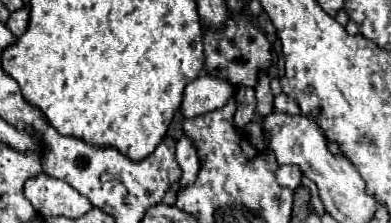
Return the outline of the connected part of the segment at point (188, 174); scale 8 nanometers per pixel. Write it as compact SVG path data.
M181 136L177 142L177 162L183 170L183 176L179 180L179 184L181 184L179 190L183 190L185 186L191 186L195 182L197 172L199 172L199 156L197 156L197 150L195 150L191 138L187 138L187 136Z

